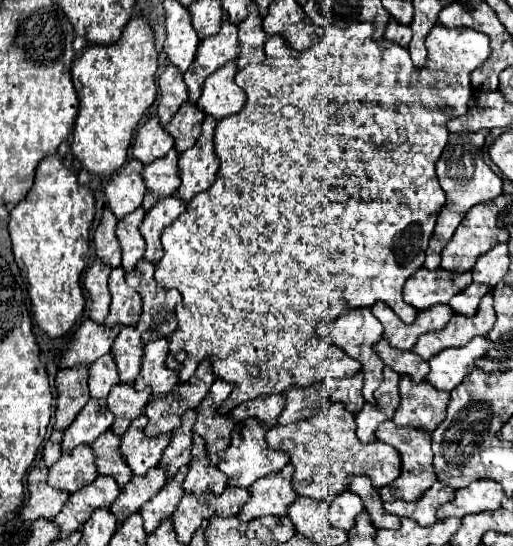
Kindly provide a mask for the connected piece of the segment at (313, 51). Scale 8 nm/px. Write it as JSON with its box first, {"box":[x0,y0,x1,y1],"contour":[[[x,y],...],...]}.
{"box":[155,22,489,412],"contour":[[[353,22],[349,28],[329,28],[321,42],[313,44],[311,48],[299,52],[291,48],[283,36],[269,36],[265,42],[265,60],[261,64],[247,64],[235,76],[235,82],[245,90],[247,104],[241,112],[231,114],[217,122],[215,128],[215,154],[219,156],[219,172],[213,186],[201,194],[197,194],[185,208],[185,212],[171,222],[161,236],[165,256],[159,260],[155,270],[155,280],[159,286],[177,288],[183,296],[181,304],[177,306],[177,330],[169,338],[169,358],[173,358],[179,350],[187,352],[187,358],[179,370],[179,380],[187,380],[195,374],[197,364],[203,358],[213,360],[213,370],[217,378],[223,378],[233,386],[231,396],[223,404],[223,412],[233,410],[245,400],[263,396],[263,394],[277,394],[285,392],[289,386],[309,386],[323,380],[323,378],[343,378],[355,376],[361,366],[359,360],[353,360],[343,350],[327,342],[317,334],[319,322],[333,322],[343,310],[347,308],[361,308],[373,306],[373,302],[383,300],[393,308],[397,316],[405,324],[411,324],[417,316],[417,310],[403,302],[403,290],[395,290],[401,276],[405,280],[423,266],[425,250],[429,238],[435,228],[435,220],[439,210],[445,206],[445,194],[435,174],[435,162],[441,158],[441,152],[447,144],[449,132],[447,122],[452,117],[466,115],[469,98],[472,97],[471,72],[483,64],[489,54],[489,38],[483,32],[473,28],[445,28],[443,24],[435,24],[425,40],[427,48],[427,66],[415,68],[409,56],[409,50],[391,42],[387,38],[373,40],[373,24],[371,22]]]}

